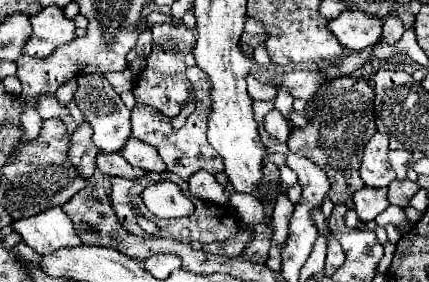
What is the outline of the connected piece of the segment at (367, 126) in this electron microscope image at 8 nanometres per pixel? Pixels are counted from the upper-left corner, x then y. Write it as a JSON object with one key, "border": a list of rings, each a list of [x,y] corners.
{"border":[[[342,76],[328,80],[326,86],[318,88],[318,96],[314,96],[312,102],[316,104],[316,116],[308,118],[306,128],[292,128],[286,144],[296,156],[306,156],[318,164],[330,180],[328,198],[334,204],[346,204],[352,200],[352,194],[356,190],[364,188],[358,170],[362,164],[364,148],[376,132],[374,88],[362,76]]]}

